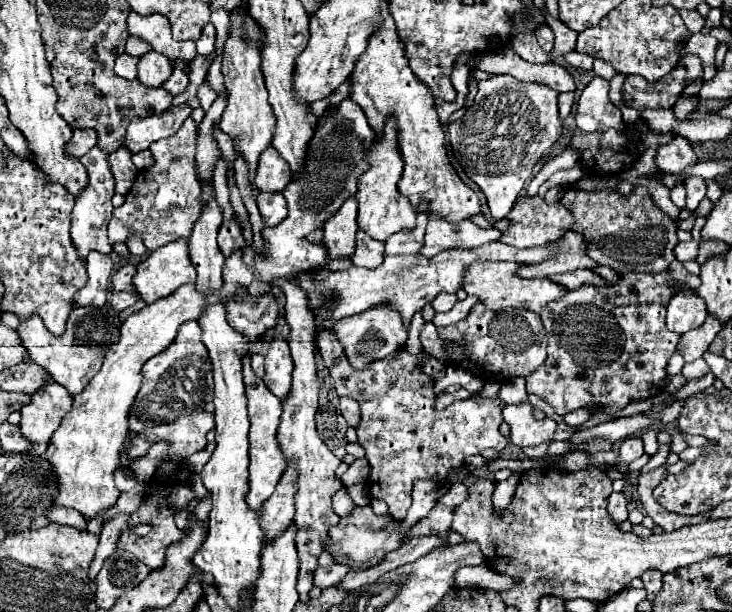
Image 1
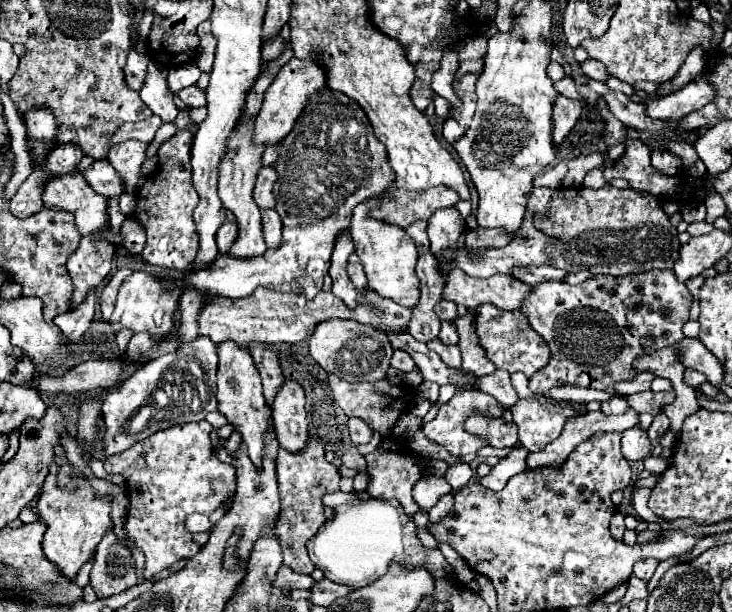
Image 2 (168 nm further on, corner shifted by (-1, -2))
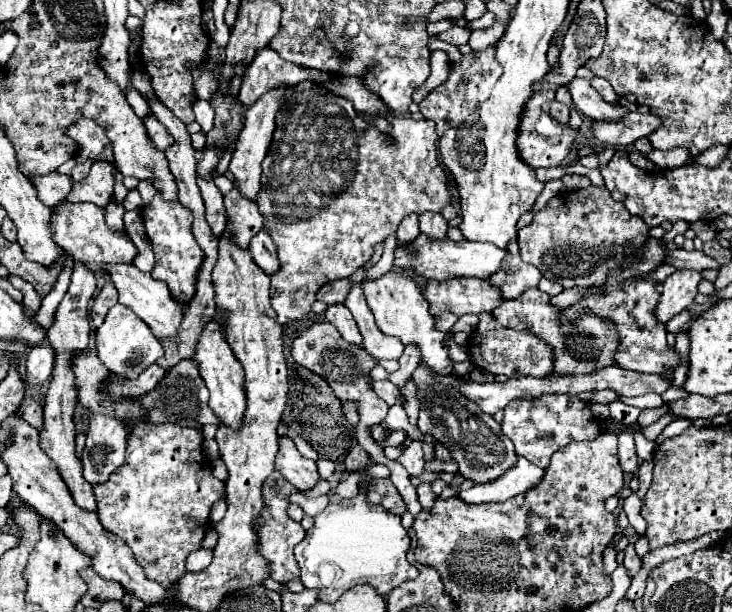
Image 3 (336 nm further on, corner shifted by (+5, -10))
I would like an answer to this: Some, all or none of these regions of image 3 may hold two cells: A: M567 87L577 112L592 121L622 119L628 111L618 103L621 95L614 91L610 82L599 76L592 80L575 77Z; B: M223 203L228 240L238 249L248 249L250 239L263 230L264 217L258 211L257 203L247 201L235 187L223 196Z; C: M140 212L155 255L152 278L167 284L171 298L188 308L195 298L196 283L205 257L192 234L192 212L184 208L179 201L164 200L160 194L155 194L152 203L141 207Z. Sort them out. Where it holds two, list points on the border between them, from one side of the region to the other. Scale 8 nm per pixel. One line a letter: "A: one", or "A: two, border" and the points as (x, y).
A: two, border (591, 80), (591, 85), (605, 101), (618, 105)
B: one
C: one

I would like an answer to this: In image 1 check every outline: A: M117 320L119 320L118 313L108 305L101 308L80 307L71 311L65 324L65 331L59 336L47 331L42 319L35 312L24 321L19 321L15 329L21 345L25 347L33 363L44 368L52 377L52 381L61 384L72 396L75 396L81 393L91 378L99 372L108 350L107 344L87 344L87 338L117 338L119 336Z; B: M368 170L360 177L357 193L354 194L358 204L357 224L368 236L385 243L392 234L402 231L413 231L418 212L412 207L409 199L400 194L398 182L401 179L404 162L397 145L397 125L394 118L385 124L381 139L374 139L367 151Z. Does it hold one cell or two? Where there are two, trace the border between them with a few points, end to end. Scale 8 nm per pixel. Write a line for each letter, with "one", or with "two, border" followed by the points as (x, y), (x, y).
A: one
B: one

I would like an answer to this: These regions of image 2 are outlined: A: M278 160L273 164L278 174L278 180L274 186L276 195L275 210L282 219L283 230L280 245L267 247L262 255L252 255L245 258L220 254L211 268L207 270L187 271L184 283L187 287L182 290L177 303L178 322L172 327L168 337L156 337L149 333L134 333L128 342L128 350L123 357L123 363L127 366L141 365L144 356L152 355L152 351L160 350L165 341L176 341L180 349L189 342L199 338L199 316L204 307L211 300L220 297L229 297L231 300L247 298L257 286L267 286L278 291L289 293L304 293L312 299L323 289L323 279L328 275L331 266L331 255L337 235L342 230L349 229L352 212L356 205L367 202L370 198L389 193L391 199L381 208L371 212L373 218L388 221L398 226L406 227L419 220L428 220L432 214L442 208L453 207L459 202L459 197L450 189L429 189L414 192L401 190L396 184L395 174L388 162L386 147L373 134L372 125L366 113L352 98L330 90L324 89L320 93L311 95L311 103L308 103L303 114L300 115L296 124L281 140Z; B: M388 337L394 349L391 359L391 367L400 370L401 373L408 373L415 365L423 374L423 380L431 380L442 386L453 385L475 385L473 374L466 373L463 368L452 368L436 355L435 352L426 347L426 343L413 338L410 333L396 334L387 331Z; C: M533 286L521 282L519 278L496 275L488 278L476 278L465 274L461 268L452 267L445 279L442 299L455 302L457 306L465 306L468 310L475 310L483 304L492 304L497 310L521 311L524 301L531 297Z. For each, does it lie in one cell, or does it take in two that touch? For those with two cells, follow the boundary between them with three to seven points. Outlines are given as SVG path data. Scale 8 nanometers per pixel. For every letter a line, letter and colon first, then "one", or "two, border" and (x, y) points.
A: one
B: two, border (394, 350), (396, 348), (405, 350), (415, 364)
C: one

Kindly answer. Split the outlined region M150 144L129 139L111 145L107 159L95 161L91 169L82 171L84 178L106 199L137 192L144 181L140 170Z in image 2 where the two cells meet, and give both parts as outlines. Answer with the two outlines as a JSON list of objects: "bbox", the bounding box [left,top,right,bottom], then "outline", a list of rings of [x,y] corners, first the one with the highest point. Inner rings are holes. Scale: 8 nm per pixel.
[{"bbox":[107,139,152,194],"outline":[[[129,139],[111,145],[107,159],[115,170],[125,180],[126,193],[132,194],[139,190],[143,178],[141,177],[142,163],[147,159],[147,150],[152,142]]]},{"bbox":[82,159,126,199],"outline":[[[108,159],[93,162],[91,169],[82,173],[94,191],[105,196],[106,199],[126,193],[125,180]]]}]

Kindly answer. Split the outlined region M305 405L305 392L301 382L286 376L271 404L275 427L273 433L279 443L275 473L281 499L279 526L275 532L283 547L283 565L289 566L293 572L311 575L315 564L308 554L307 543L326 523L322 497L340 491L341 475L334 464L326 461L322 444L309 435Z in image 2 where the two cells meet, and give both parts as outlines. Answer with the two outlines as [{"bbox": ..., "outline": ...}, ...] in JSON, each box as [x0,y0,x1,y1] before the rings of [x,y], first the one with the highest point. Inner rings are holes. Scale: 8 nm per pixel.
[{"bbox":[271,377,308,451],"outline":[[[285,377],[271,404],[273,433],[279,446],[288,451],[304,448],[308,439],[307,409],[304,387],[301,382]]]},{"bbox":[275,435,341,575],"outline":[[[308,435],[304,448],[298,451],[288,451],[279,446],[275,458],[276,477],[281,499],[279,526],[276,535],[279,535],[283,547],[283,565],[289,566],[293,572],[311,575],[315,564],[308,554],[307,543],[316,535],[326,518],[324,517],[325,504],[322,497],[328,493],[340,491],[341,475],[338,468],[327,462],[325,449],[322,444]]]}]

